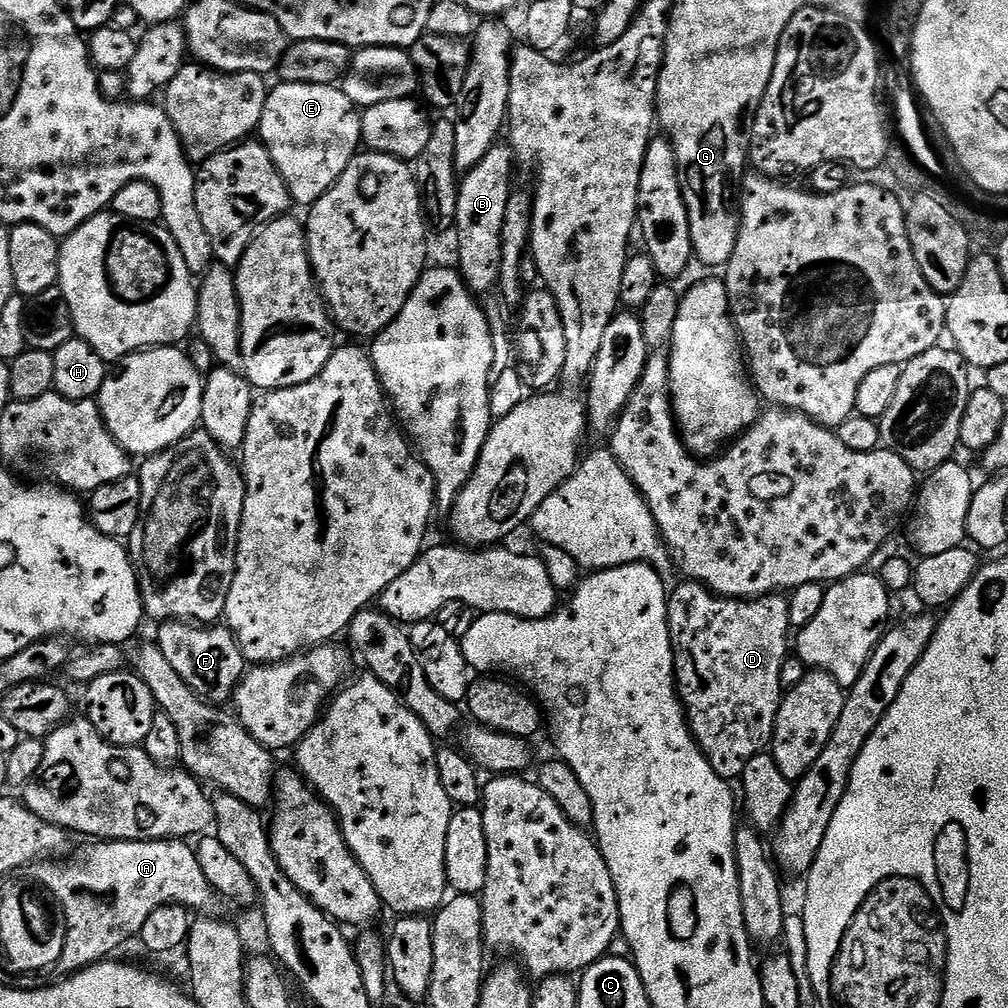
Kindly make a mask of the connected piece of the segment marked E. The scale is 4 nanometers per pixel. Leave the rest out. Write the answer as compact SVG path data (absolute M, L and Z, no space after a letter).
M277 83L277 88L273 87L266 98L266 106L262 110L262 118L260 119L260 127L258 129L259 143L263 144L268 149L270 158L274 162L276 169L282 174L282 178L288 187L288 193L292 196L292 204L304 204L310 206L314 202L318 202L318 198L322 198L322 194L329 192L334 186L334 182L338 182L338 178L346 170L346 166L350 166L350 162L355 158L362 148L360 139L360 118L361 113L358 111L355 104L350 102L350 98L346 98L343 87L335 84L285 84Z

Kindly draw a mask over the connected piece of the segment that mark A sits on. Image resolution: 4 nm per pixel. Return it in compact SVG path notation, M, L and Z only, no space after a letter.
M109 840L96 842L69 864L37 862L28 865L26 875L37 880L47 895L60 903L66 927L62 932L62 958L58 965L64 974L80 972L92 964L109 959L128 939L139 937L140 931L154 910L165 904L180 904L189 910L212 910L218 903L216 891L206 882L202 866L198 866L195 847L184 840Z

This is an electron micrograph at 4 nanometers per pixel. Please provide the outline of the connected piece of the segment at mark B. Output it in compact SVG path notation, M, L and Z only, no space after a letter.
M498 142L469 172L459 177L456 190L456 260L460 277L473 294L497 287L502 254L502 222L506 222L506 202L512 197L514 153L507 143Z

